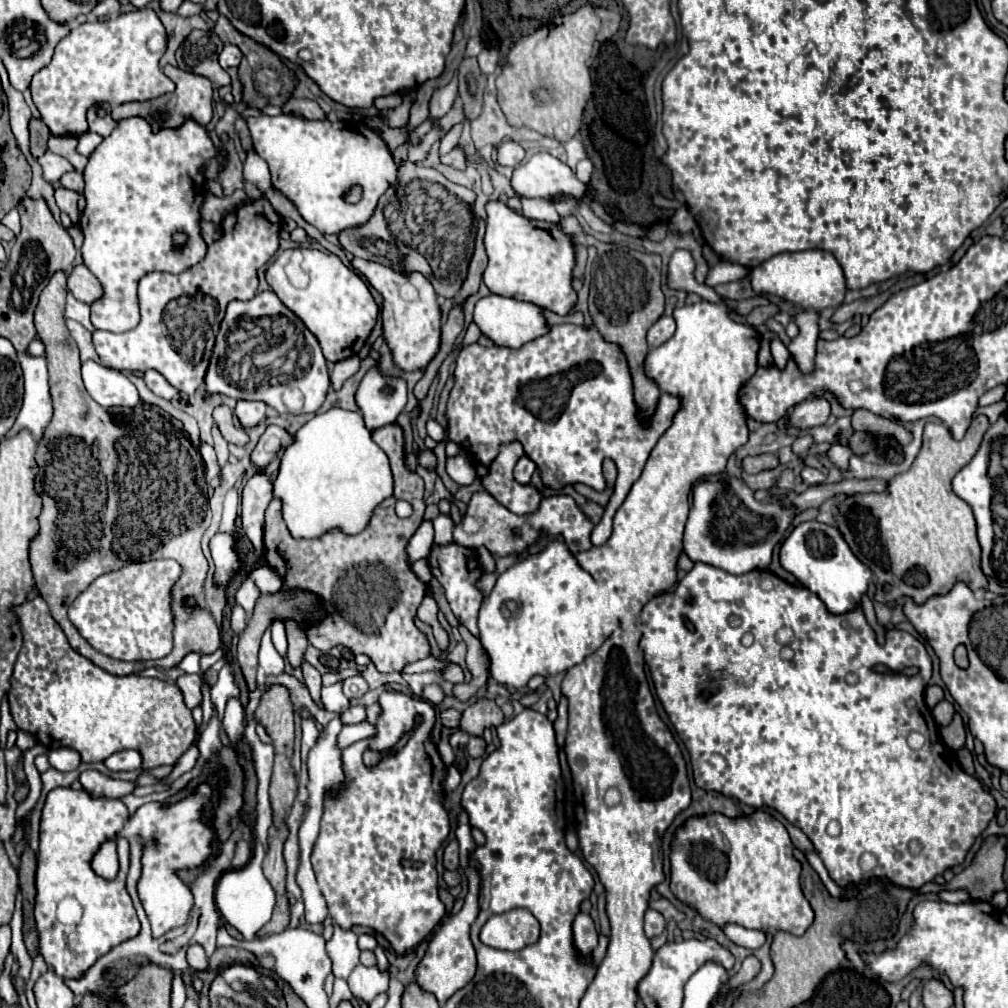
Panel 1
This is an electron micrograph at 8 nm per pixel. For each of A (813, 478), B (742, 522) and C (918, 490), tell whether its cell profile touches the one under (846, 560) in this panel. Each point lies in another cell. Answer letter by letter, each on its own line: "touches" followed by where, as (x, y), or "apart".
A: apart
B: touches (786, 535)
C: touches (853, 552)

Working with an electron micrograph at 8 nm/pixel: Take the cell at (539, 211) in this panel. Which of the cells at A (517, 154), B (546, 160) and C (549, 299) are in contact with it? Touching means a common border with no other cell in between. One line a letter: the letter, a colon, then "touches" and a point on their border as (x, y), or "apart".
A: apart
B: touches (537, 197)
C: touches (539, 220)

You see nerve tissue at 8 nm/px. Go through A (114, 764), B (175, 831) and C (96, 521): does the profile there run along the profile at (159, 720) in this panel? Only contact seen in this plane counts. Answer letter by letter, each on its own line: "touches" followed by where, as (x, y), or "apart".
A: touches (127, 749)
B: apart
C: touches (74, 648)

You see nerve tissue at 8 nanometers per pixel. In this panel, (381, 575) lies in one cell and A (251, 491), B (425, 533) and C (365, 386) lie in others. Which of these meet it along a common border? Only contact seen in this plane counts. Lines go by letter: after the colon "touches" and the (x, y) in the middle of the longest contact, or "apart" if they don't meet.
A: touches (264, 524)
B: touches (408, 540)
C: touches (383, 426)

